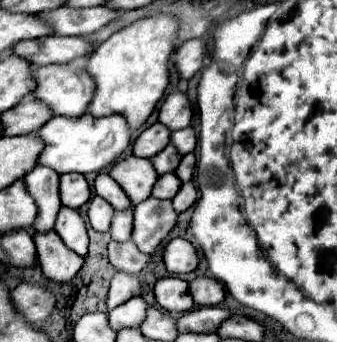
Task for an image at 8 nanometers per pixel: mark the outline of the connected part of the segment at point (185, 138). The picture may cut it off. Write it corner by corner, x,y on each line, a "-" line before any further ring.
188,126
184,130
176,130
170,134
170,144
184,156
188,152
194,152
194,146
196,146
196,134
194,130

